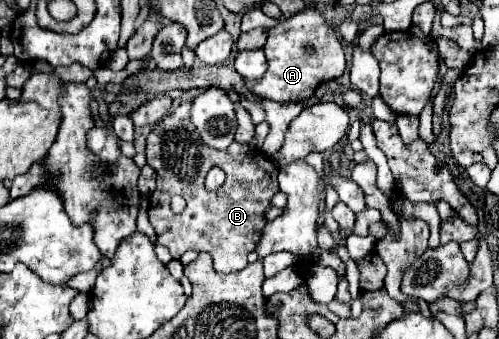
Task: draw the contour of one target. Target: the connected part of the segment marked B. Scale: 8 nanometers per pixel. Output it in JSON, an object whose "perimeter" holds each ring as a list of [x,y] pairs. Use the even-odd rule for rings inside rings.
{"perimeter":[[[182,102],[154,126],[146,140],[146,158],[148,166],[156,170],[156,190],[150,196],[148,208],[150,224],[156,230],[156,244],[166,246],[172,258],[180,258],[188,250],[210,252],[218,272],[228,274],[236,270],[240,244],[256,246],[262,238],[268,222],[264,212],[278,192],[278,166],[260,150],[238,142],[232,142],[226,150],[206,148],[190,124],[190,102]],[[212,166],[220,166],[226,172],[226,182],[222,188],[206,192],[204,178]],[[176,194],[186,200],[182,214],[174,214],[170,208],[170,198]]]}

